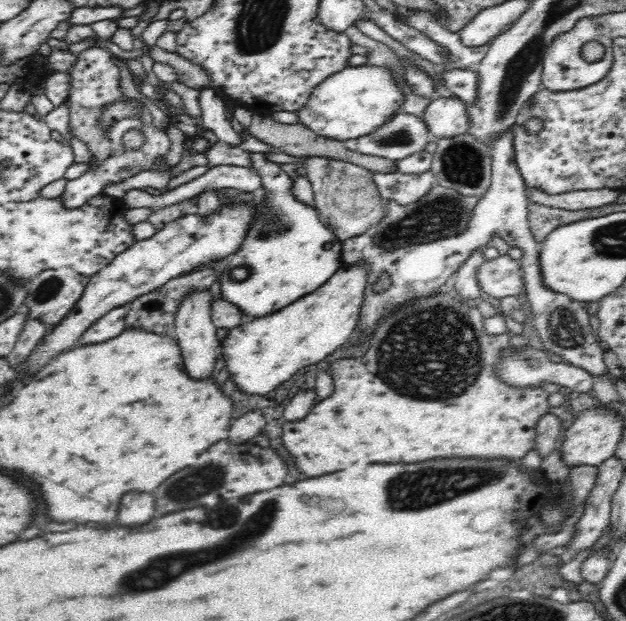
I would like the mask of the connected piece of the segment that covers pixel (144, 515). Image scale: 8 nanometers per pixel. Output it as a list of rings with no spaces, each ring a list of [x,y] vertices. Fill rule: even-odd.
[[[128,492],[122,498],[118,520],[122,526],[140,526],[154,516],[154,496],[144,492]]]

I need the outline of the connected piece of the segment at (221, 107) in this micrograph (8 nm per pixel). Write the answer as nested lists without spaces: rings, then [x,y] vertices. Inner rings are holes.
[[[208,88],[199,90],[199,105],[201,106],[201,121],[203,128],[210,129],[218,136],[219,141],[232,146],[242,143],[241,134],[235,132],[226,116],[226,99],[219,91]]]

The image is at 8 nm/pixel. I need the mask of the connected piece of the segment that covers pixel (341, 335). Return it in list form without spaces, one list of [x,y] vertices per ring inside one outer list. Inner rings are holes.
[[[367,264],[338,269],[318,290],[304,295],[276,314],[255,318],[249,323],[229,329],[221,341],[222,358],[238,389],[246,395],[266,396],[284,382],[290,380],[300,369],[324,360],[326,355],[339,353],[342,346],[354,338],[367,283]]]

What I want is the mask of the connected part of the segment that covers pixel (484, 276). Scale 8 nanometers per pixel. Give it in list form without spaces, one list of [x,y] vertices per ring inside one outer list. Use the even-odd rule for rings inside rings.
[[[509,255],[486,259],[476,271],[481,292],[494,298],[516,297],[525,289],[521,264]]]

